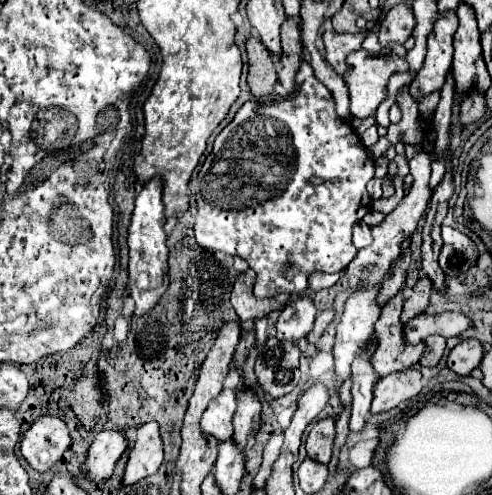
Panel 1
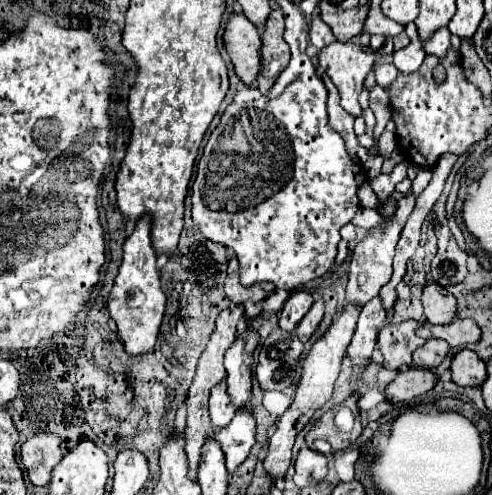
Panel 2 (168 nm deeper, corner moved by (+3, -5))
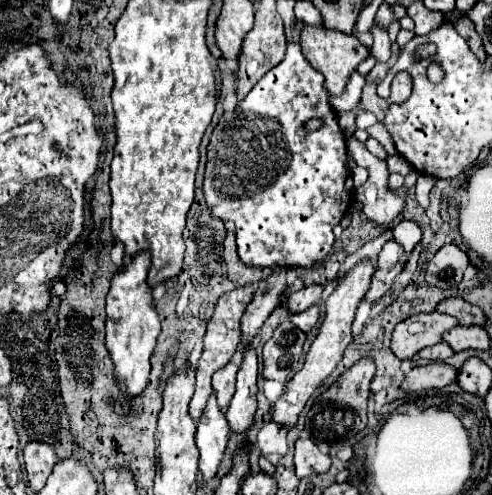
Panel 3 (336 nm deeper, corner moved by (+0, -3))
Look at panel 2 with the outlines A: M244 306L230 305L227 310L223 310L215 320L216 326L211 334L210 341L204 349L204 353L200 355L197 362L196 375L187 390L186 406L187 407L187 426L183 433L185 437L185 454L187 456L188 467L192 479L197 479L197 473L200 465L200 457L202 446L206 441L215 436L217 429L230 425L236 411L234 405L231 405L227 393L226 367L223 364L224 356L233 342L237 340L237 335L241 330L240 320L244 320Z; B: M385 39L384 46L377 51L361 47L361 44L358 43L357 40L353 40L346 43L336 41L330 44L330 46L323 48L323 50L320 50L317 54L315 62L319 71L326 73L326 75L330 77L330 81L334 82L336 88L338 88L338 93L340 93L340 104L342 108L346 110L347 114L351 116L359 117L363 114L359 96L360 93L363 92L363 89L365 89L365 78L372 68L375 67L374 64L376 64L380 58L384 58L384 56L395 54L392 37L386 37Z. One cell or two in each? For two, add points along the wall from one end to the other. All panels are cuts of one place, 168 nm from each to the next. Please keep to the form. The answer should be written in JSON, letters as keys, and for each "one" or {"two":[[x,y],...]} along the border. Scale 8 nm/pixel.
{"A":{"two":[[224,380],[222,379],[210,391],[208,397],[208,417],[216,429]]},"B":"one"}

